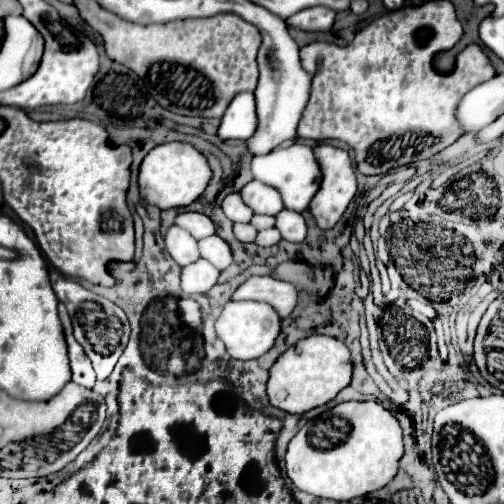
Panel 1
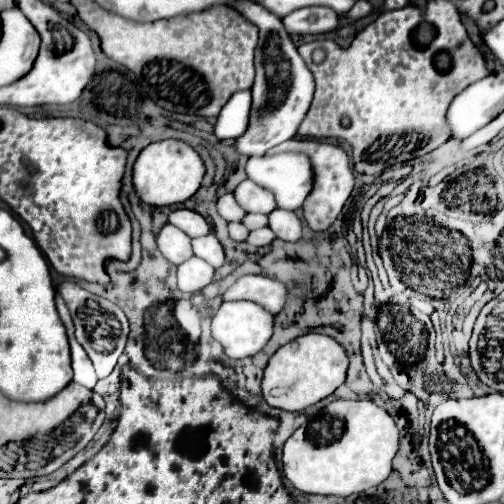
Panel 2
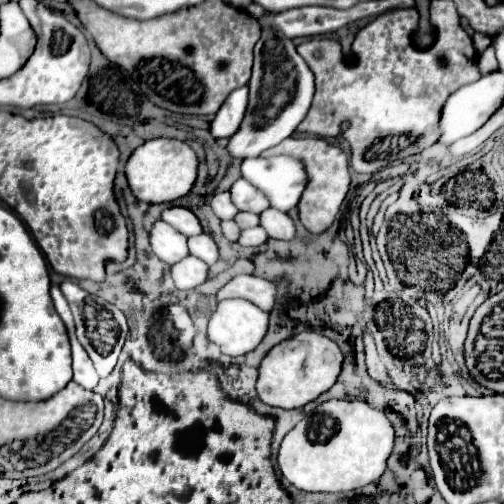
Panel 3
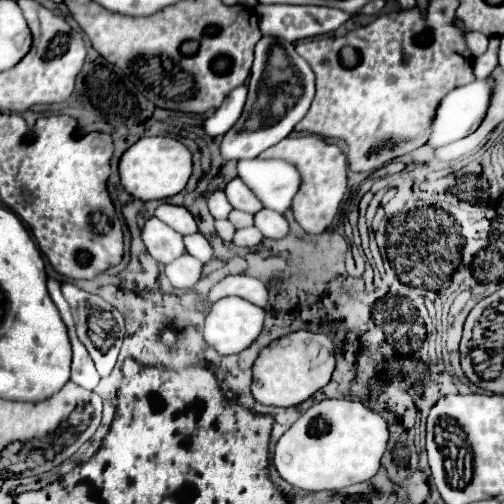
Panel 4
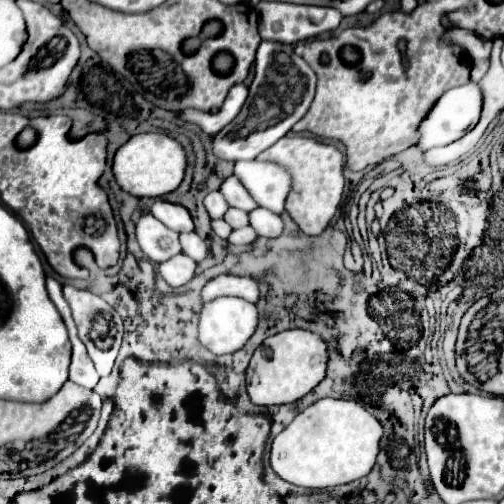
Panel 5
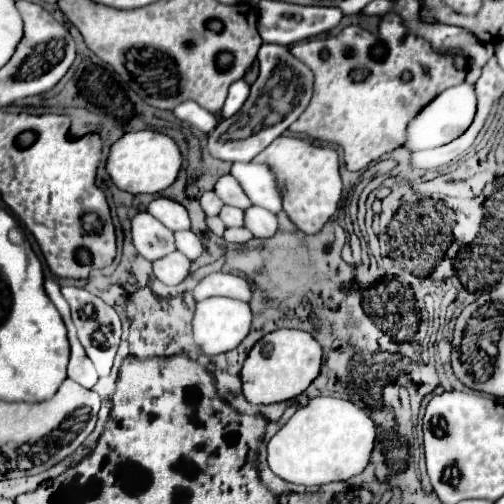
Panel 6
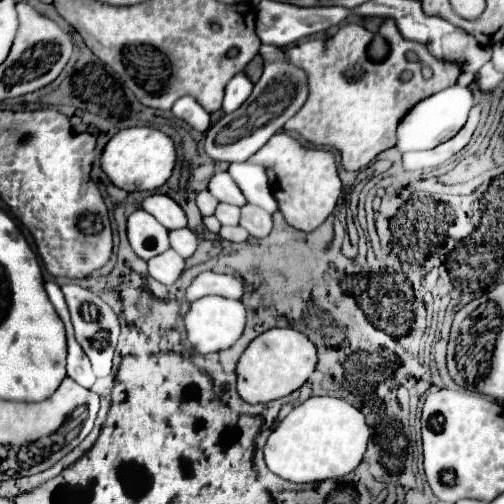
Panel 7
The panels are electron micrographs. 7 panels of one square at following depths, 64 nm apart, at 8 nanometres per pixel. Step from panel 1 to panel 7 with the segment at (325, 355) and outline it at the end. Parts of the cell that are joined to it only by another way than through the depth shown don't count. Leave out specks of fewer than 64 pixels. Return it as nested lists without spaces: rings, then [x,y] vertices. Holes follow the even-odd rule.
[[[272,328],[250,342],[244,350],[236,374],[238,374],[238,394],[248,404],[272,402],[284,398],[298,390],[314,372],[318,362],[316,346],[294,328]]]

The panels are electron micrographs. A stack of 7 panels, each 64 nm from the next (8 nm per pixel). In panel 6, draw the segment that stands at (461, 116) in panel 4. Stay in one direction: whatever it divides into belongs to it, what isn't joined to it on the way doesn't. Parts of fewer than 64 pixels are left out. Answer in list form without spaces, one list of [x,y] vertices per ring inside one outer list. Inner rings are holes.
[[[458,84],[452,86],[448,90],[444,90],[440,96],[436,96],[428,108],[424,108],[420,112],[420,116],[416,116],[410,126],[408,126],[408,138],[404,148],[414,148],[416,150],[428,150],[428,148],[436,148],[436,146],[444,146],[452,140],[456,140],[460,134],[464,134],[468,130],[468,126],[472,124],[476,116],[476,92],[472,84]]]

